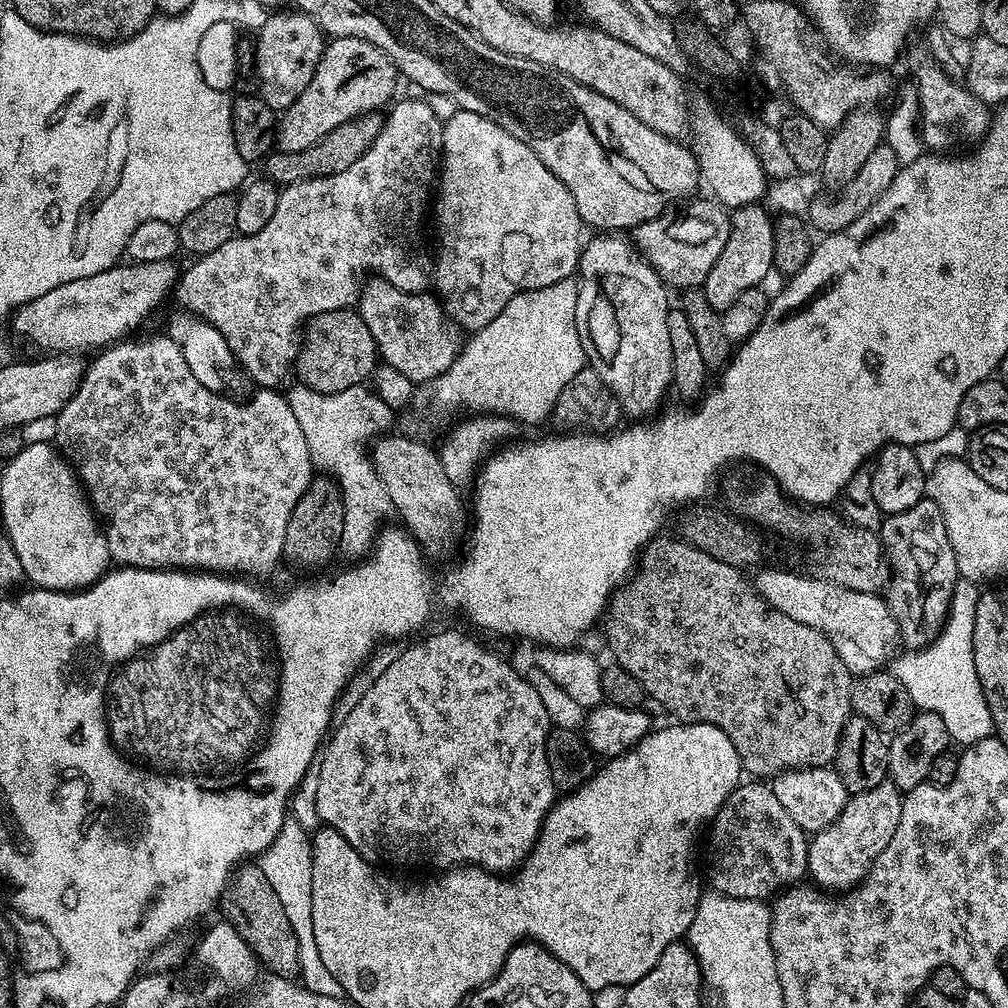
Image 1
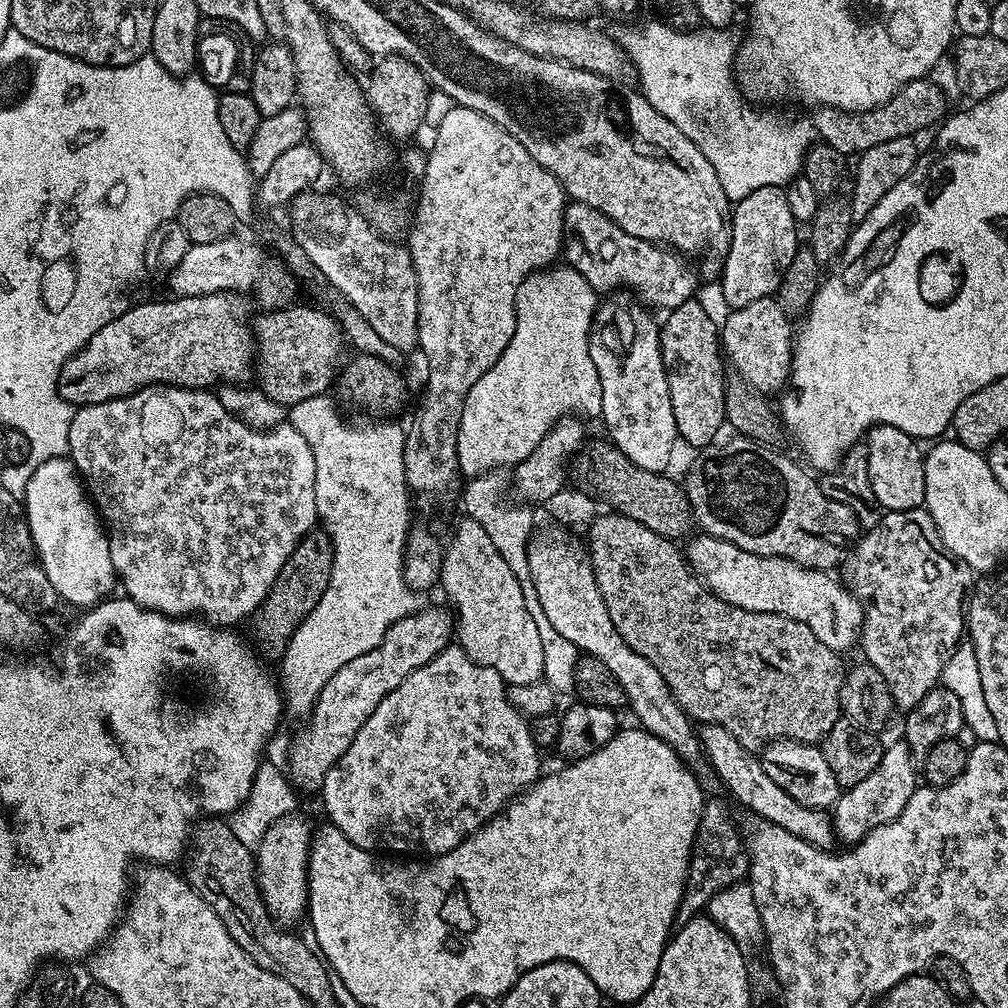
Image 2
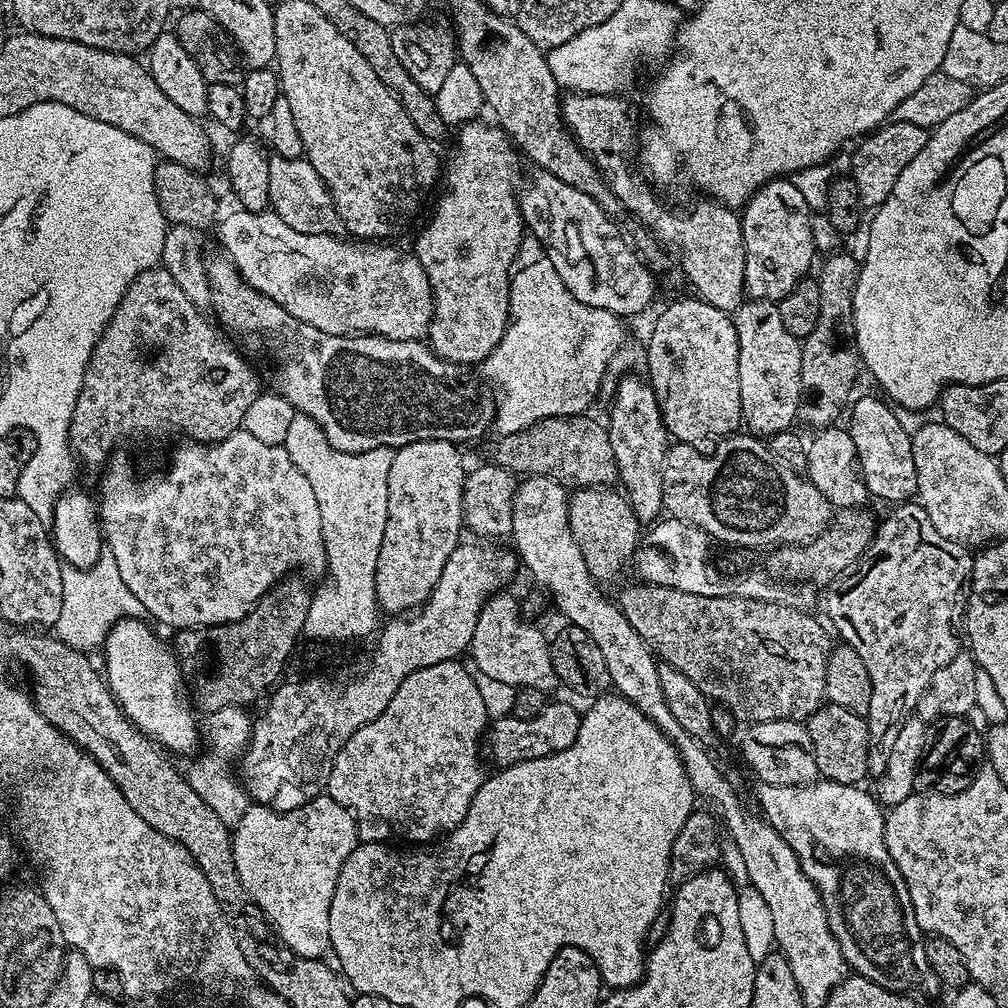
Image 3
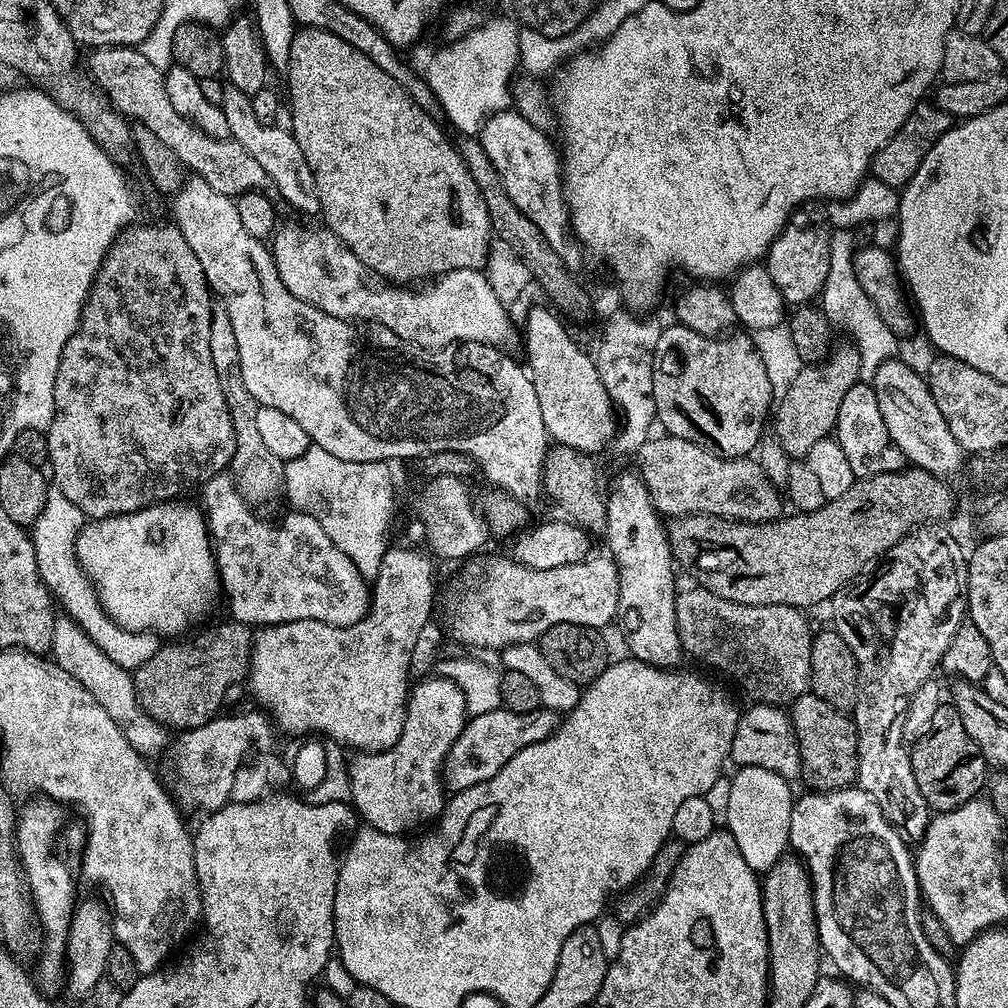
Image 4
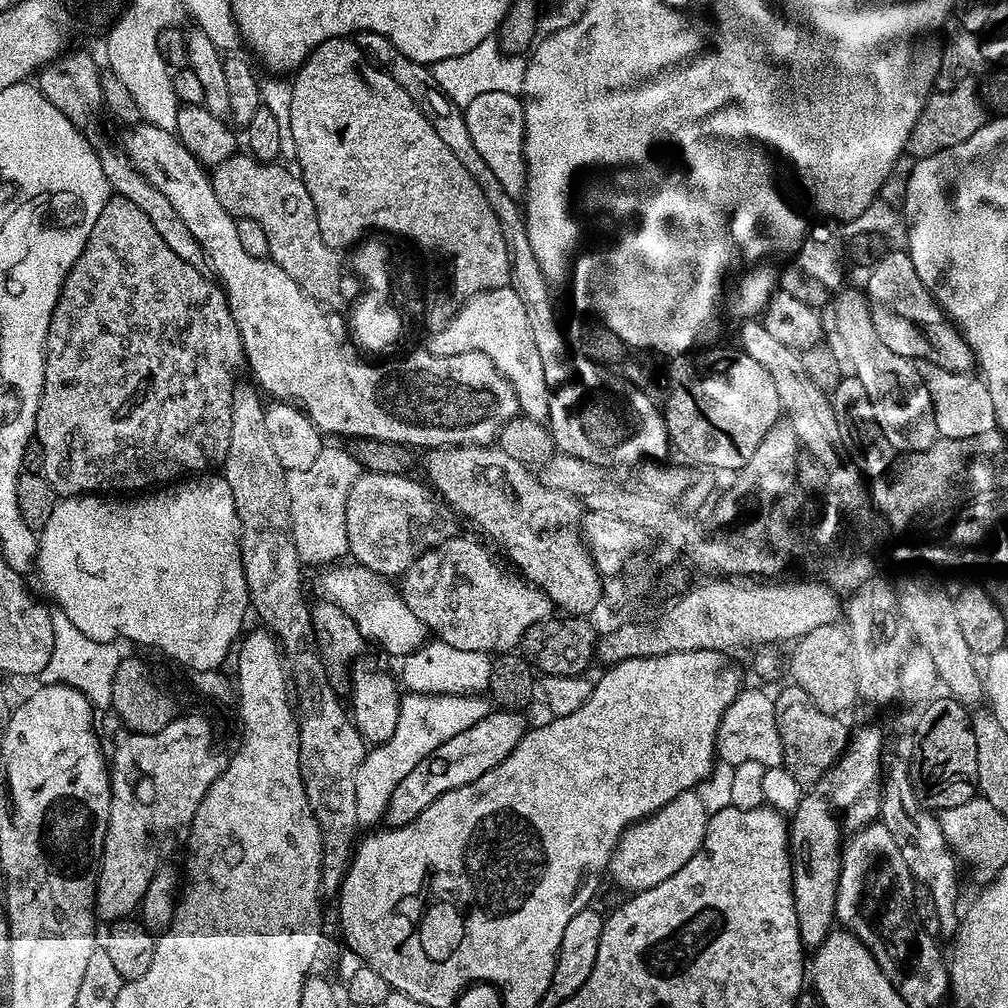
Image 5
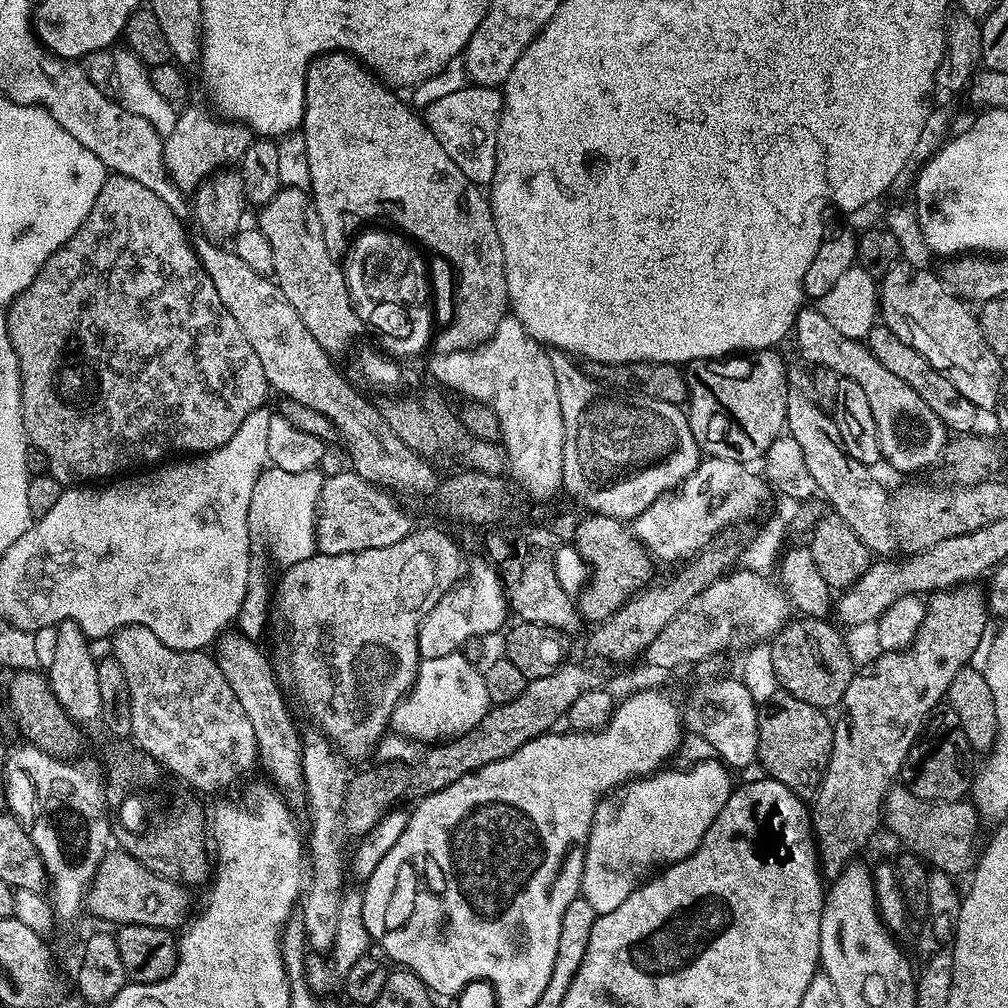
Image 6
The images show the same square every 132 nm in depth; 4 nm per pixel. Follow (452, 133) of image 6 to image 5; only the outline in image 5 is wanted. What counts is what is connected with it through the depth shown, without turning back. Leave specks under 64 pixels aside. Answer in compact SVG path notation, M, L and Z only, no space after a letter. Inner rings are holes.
M478 94L474 102L463 105L466 130L470 132L470 142L474 142L474 150L482 156L482 162L490 166L494 178L502 182L502 190L506 194L519 197L524 190L524 184L528 181L528 167L524 164L524 103L520 96L514 94Z

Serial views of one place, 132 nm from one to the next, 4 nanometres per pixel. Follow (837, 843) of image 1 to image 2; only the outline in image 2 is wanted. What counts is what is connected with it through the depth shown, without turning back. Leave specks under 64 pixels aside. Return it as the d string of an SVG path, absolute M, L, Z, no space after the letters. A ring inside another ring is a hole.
M904 742L892 745L889 743L878 766L874 766L874 774L870 774L870 778L862 778L862 782L858 782L853 788L841 791L834 807L835 835L839 839L841 836L848 846L855 845L870 830L898 818L906 802L910 802L910 798L916 793L917 787L918 764L913 759L910 748Z

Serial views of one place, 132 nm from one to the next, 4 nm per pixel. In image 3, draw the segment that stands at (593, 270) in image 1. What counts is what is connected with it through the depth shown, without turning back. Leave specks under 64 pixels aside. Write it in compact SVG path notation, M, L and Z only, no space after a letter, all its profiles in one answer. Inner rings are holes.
M628 374L617 383L615 395L610 400L612 417L606 420L606 427L610 446L614 446L619 483L624 484L623 495L628 497L628 505L634 510L637 519L652 522L664 512L662 470L670 447L670 437L664 419L660 417L660 407L651 383L644 378L639 380L637 376Z

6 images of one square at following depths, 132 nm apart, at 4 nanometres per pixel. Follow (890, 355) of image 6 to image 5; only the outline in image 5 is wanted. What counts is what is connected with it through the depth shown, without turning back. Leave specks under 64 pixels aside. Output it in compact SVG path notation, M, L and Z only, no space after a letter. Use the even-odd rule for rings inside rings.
M928 360L916 361L916 369L922 374L922 382L926 382L926 390L930 390L936 431L941 437L974 438L974 434L997 431L994 398L990 398L990 390L979 375L946 370Z

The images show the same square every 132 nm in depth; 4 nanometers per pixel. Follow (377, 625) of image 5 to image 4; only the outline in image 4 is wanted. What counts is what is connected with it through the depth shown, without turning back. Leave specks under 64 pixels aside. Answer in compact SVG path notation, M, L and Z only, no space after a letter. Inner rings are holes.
M231 475L211 476L210 479L203 481L203 488L204 508L202 507L202 515L208 526L208 534L212 538L212 550L216 553L218 584L222 592L224 588L225 594L228 595L228 608L232 611L231 619L235 623L249 626L267 626L281 624L282 622L294 622L295 620L317 620L318 622L326 622L330 626L350 626L367 614L370 603L369 581L364 579L364 575L358 570L358 566L354 566L354 562L350 562L350 558L346 554L342 554L342 550L338 550L338 546L334 546L334 542L330 542L330 534L326 534L326 530L322 530L322 526L313 516L299 510L289 511L289 516L281 518L279 528L278 525L263 520L260 514L254 511L252 505L241 498L239 490L236 489L236 481L232 479Z

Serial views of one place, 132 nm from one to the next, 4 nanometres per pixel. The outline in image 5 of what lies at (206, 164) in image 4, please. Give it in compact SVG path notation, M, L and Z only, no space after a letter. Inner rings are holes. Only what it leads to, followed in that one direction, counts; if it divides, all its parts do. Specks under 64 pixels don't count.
M237 154L215 165L210 179L218 202L222 202L233 218L253 220L266 230L271 260L282 266L309 296L328 302L340 288L340 260L336 257L339 255L322 242L314 198L310 198L310 190L306 190L299 175L295 171L287 172L280 162L263 162L255 160L251 154Z

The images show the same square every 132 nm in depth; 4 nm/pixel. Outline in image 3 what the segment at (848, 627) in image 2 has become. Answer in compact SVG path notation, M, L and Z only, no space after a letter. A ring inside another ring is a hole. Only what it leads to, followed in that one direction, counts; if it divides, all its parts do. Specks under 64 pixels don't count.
M664 518L659 522L653 523L649 528L652 529L650 529L649 532L647 529L646 539L637 547L636 555L633 556L630 561L631 567L633 569L636 567L636 572L640 575L637 577L645 584L670 586L674 590L686 590L686 594L702 594L703 596L741 596L747 600L774 600L781 604L789 604L791 608L803 608L805 610L811 609L813 607L811 604L814 603L815 600L817 603L818 592L813 585L805 584L803 582L792 582L789 584L777 582L764 570L760 570L760 572L744 572L741 576L724 577L723 574L712 565L713 541L698 526L687 524L681 520Z

